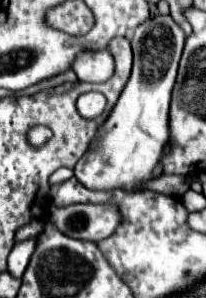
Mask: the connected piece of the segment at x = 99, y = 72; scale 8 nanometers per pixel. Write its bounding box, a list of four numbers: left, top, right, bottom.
[73,49,115,83]

